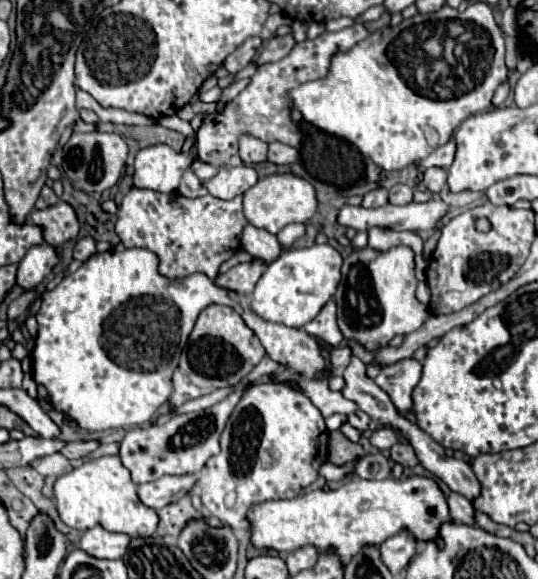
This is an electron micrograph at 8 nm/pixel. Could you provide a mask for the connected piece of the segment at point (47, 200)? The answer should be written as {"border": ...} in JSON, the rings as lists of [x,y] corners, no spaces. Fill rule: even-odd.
{"border":[[[43,187],[43,191],[41,191],[41,195],[39,195],[39,199],[37,199],[37,209],[45,209],[45,207],[51,207],[51,205],[55,205],[59,199],[57,199],[57,195],[53,193],[53,189],[51,187]]]}

